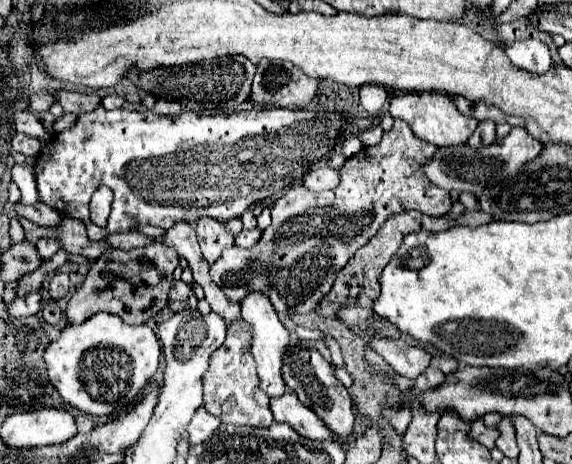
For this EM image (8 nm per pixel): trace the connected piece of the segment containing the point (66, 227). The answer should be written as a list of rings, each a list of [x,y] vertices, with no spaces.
[[[23,219],[21,225],[25,229],[25,241],[31,245],[37,245],[39,239],[59,239],[61,247],[67,253],[77,253],[91,261],[95,261],[103,251],[109,249],[105,241],[91,243],[87,239],[87,231],[85,231],[83,223],[79,223],[79,219],[63,219],[61,225],[57,225],[57,227],[39,227],[39,225],[27,223],[27,219]]]

